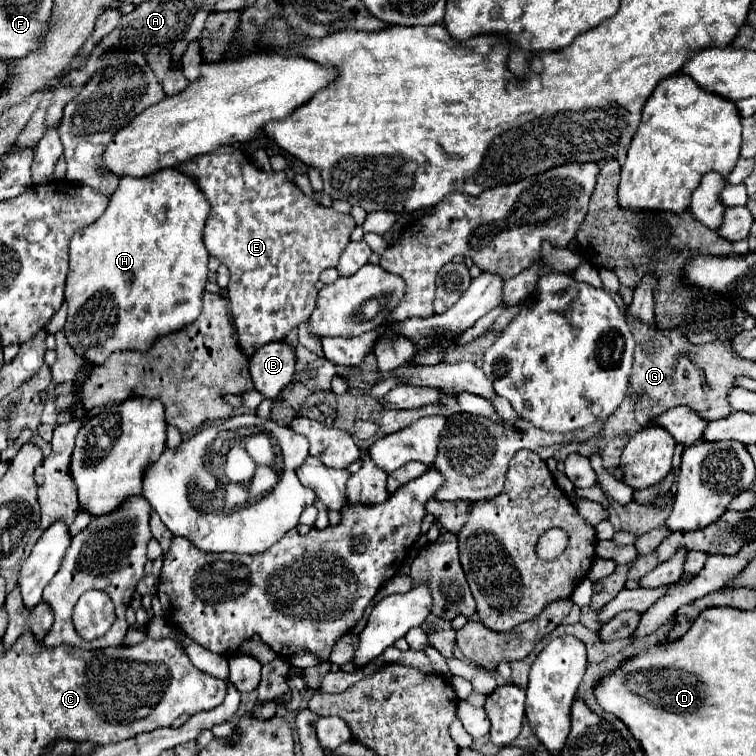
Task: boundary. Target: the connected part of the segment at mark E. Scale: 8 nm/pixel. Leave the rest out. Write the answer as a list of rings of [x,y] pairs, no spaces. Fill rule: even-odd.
[[[220,147],[212,153],[196,155],[178,169],[198,181],[212,205],[204,227],[204,245],[210,255],[218,257],[220,263],[230,269],[226,293],[242,351],[252,355],[258,347],[262,347],[262,343],[284,339],[292,327],[312,315],[318,297],[318,277],[324,269],[338,265],[338,257],[356,227],[354,219],[316,203],[312,197],[306,197],[298,185],[284,177],[284,173],[258,169],[248,157],[232,147]]]

